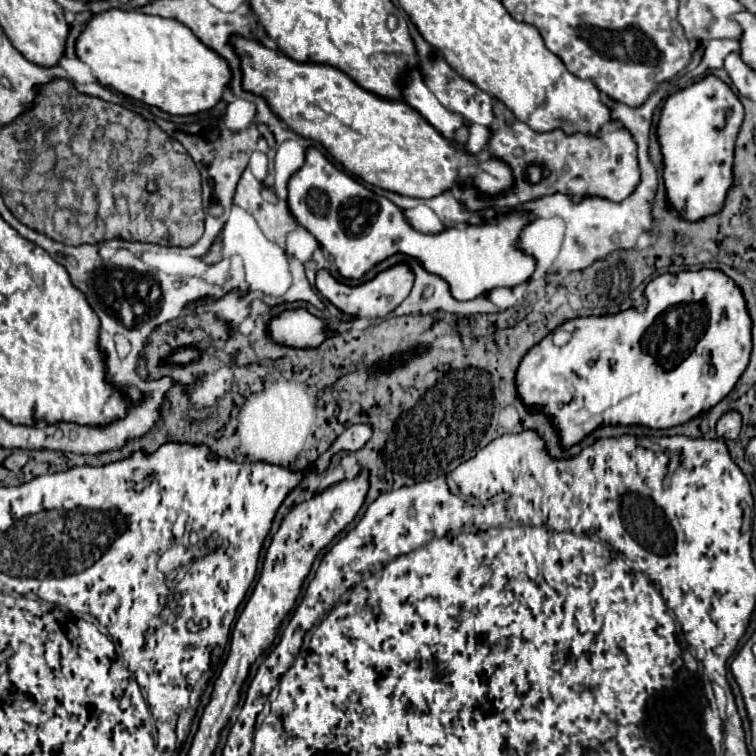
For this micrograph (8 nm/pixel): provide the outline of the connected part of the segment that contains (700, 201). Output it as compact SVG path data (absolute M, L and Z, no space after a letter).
M706 76L692 86L674 92L666 98L660 114L660 122L656 126L656 136L662 152L662 178L666 188L668 204L686 220L696 222L718 214L722 204L726 202L726 192L732 184L732 162L734 162L734 146L737 133L743 122L745 113L742 103L729 86L716 76Z

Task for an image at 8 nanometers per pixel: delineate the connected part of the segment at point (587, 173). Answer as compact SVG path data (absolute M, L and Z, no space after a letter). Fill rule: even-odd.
M500 100L494 104L494 124L492 124L492 138L490 138L490 156L502 160L510 166L514 176L514 188L498 196L482 196L478 188L464 186L462 190L454 190L454 196L468 208L468 210L482 210L486 206L494 206L498 210L504 208L518 208L520 204L540 198L544 194L552 194L556 190L566 192L566 184L572 178L582 178L588 184L590 196L602 196L612 202L624 200L636 188L640 180L638 160L636 160L636 144L632 142L630 132L620 128L616 122L602 126L594 136L586 134L566 134L560 128L554 132L534 132L528 124L520 122ZM540 166L544 168L544 178L538 184L530 184L526 180L526 168Z

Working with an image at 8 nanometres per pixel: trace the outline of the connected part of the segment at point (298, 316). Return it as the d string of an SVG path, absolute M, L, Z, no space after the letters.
M304 308L284 310L266 326L270 340L288 348L318 348L326 338L332 338L334 332L328 330L324 320L316 318Z

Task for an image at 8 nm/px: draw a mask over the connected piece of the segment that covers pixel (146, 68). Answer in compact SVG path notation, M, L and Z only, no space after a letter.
M110 8L106 12L94 14L76 40L76 56L80 62L88 64L92 76L102 86L112 86L116 92L140 100L148 106L156 106L174 116L188 116L202 110L210 110L228 86L232 74L224 58L214 50L206 48L184 24L178 20L168 20L160 16L150 16L138 10Z

